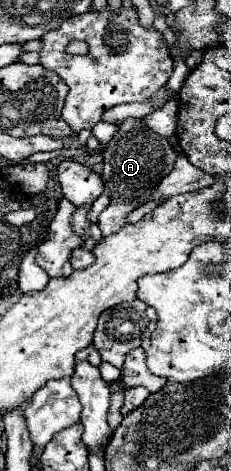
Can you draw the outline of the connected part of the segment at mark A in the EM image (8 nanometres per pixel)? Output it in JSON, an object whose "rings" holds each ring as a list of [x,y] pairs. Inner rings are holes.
{"rings":[[[128,117],[118,125],[116,135],[104,149],[102,179],[106,185],[106,193],[110,195],[110,205],[98,217],[98,225],[100,225],[100,231],[104,237],[122,229],[128,223],[126,217],[136,207],[140,207],[152,199],[152,193],[158,187],[158,183],[162,181],[162,177],[166,177],[172,171],[176,157],[178,157],[178,153],[170,147],[168,139],[158,135],[156,131],[152,131],[150,127],[146,127],[144,119]]]}

